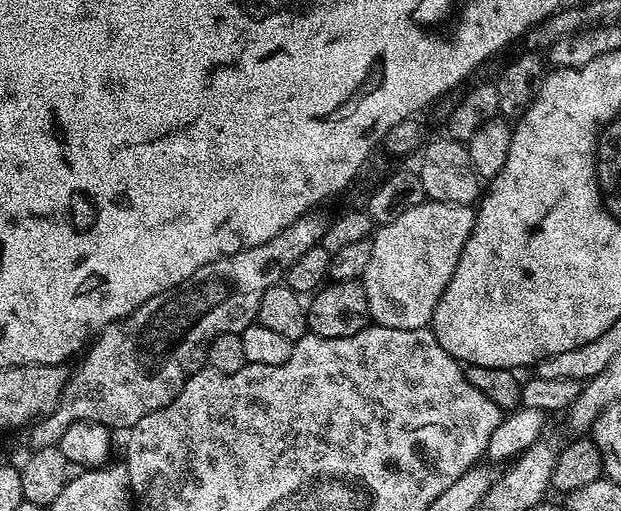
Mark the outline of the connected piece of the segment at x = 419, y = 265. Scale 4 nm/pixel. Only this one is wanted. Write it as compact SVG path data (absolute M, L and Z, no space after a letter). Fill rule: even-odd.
M426 201L407 209L407 213L399 213L395 221L382 223L376 228L371 239L371 261L367 261L363 276L369 318L376 326L419 329L432 324L435 305L439 305L439 297L443 297L443 289L447 289L447 281L451 281L451 273L455 273L455 265L459 265L463 245L467 245L474 214L474 208L470 205Z

